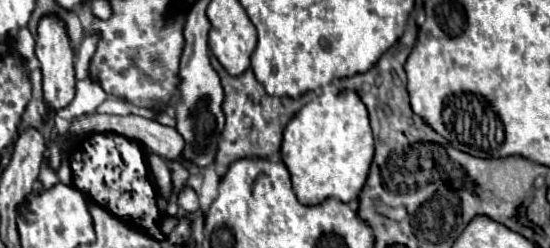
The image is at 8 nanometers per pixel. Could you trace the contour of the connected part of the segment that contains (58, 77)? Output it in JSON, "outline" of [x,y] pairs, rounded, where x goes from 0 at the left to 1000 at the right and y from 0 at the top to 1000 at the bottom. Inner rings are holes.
{"outline":[[[82,65],[71,89],[67,113],[67,177],[64,177],[64,218],[75,258],[78,290],[78,395],[85,427],[85,460],[100,460],[104,444],[118,435],[133,387],[136,387],[136,282],[133,282],[133,234],[136,210],[129,202],[118,97],[96,65]]]}

